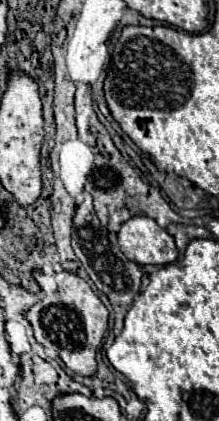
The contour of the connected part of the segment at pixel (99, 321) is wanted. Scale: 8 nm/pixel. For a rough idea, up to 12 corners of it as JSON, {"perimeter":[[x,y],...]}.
{"perimeter":[[32,271],[34,337],[96,373],[108,309],[76,273]]}

